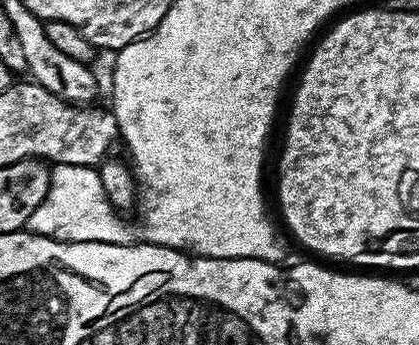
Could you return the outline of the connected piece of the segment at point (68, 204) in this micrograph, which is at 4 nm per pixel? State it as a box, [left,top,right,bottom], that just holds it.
[26,163,135,243]

